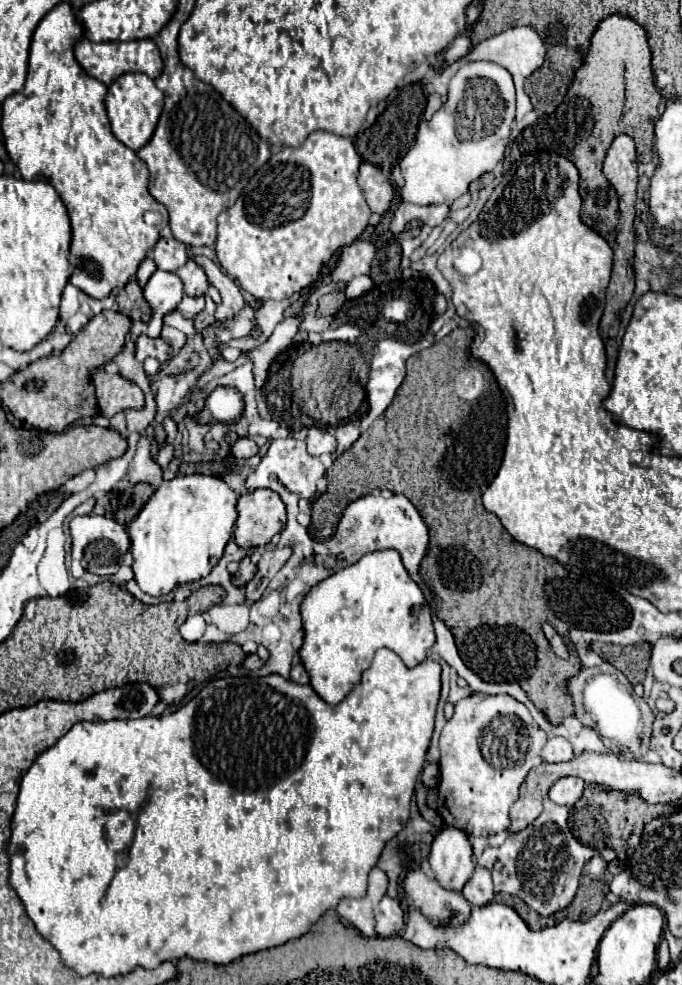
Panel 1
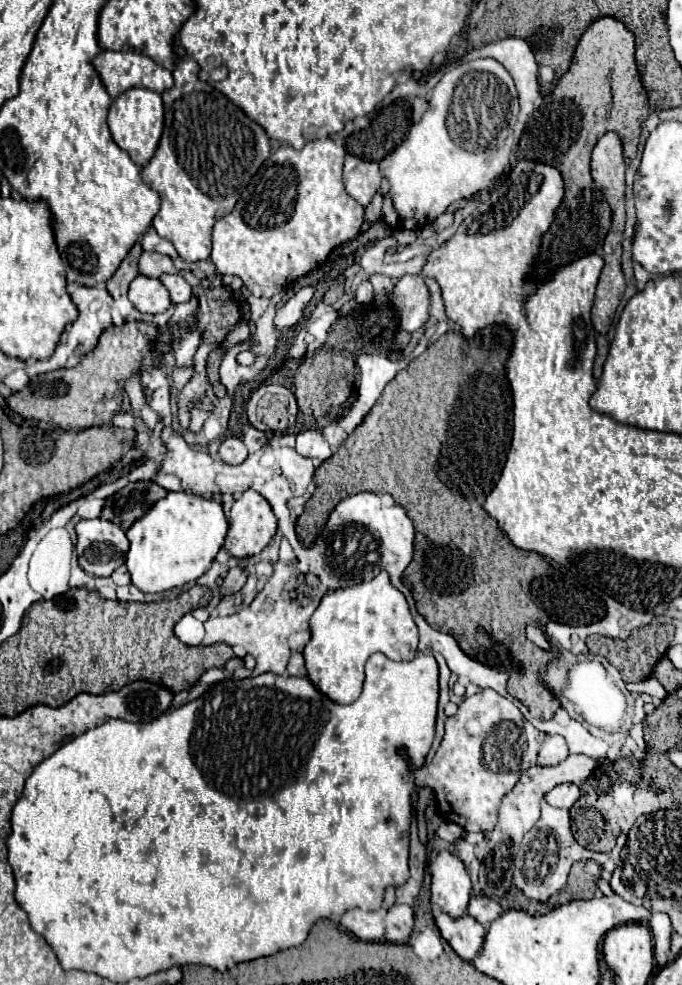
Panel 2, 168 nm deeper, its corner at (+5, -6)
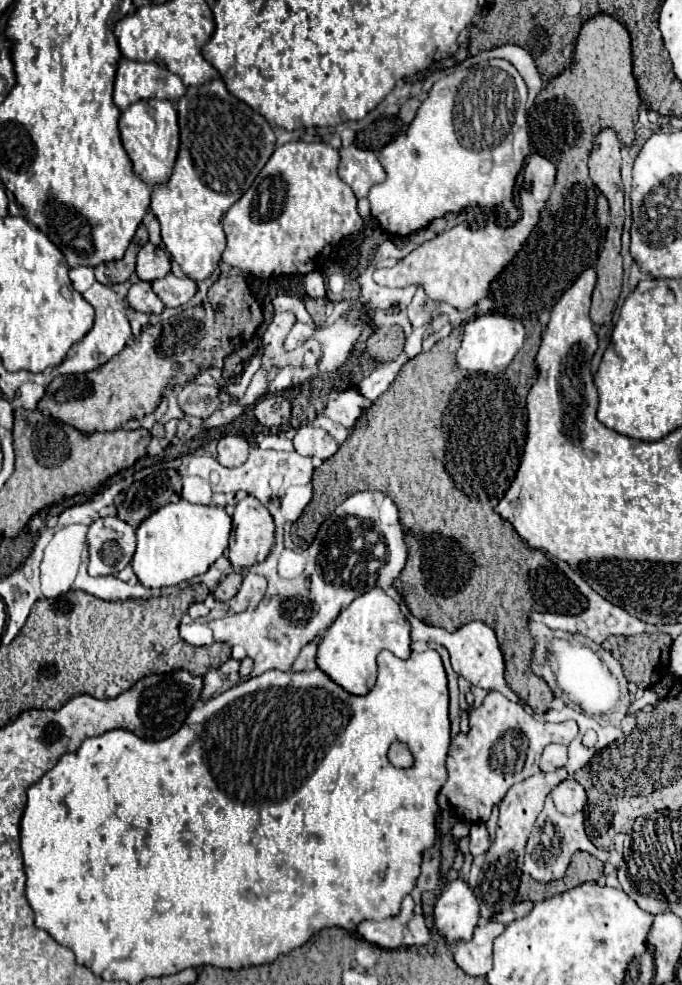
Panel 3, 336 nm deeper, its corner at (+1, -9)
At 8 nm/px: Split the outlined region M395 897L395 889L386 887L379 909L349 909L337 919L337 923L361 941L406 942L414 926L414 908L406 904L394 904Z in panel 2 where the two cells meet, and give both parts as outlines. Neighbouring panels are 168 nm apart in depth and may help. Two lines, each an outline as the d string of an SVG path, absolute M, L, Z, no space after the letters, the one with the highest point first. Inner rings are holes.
M392 886L386 887L379 909L365 911L364 909L349 909L340 919L339 927L350 932L365 942L382 942L385 936L384 917L394 904L396 891Z
M393 904L384 917L384 923L384 942L406 942L414 926L414 908L406 904Z

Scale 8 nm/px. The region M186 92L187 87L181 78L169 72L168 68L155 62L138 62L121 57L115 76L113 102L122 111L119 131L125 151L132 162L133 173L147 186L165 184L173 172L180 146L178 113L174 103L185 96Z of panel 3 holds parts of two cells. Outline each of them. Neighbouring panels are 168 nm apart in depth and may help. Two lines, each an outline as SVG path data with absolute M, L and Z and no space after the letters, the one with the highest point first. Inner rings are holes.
M121 57L114 82L113 102L121 111L138 100L178 101L187 87L181 78L155 62L138 62Z
M138 100L122 111L119 131L125 151L132 162L133 173L147 186L165 184L173 172L179 153L180 129L174 102L169 100Z

